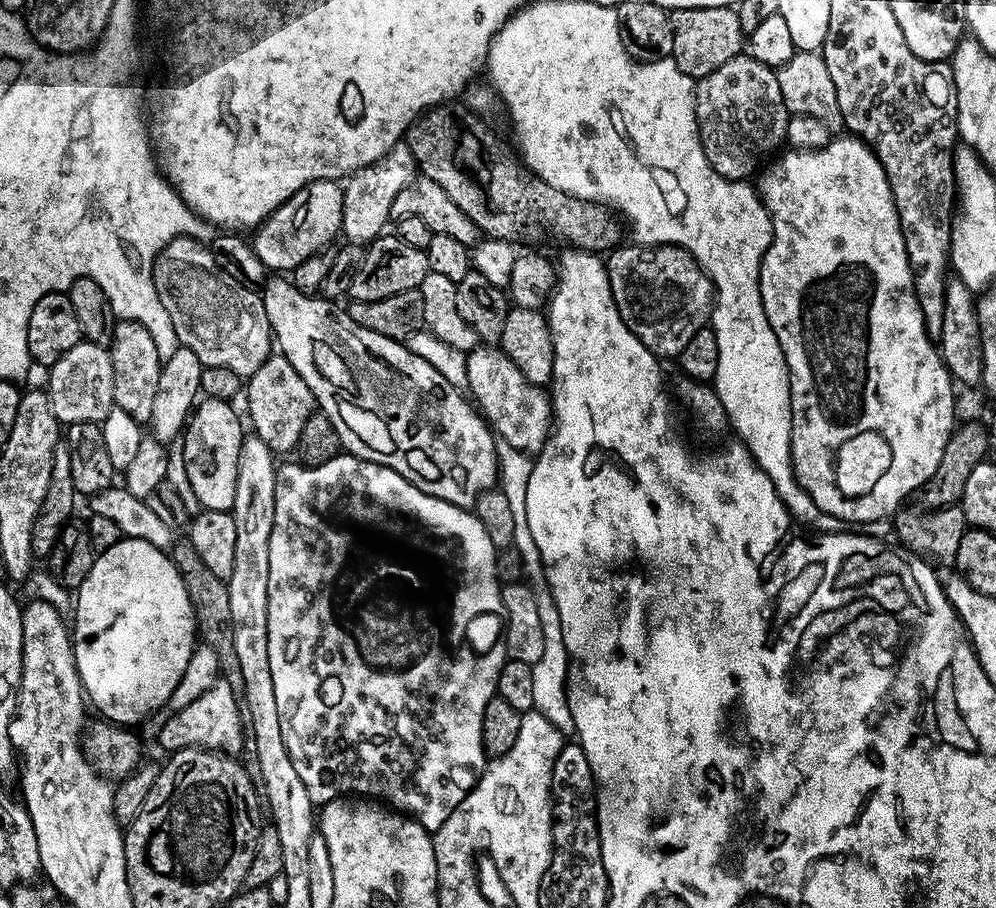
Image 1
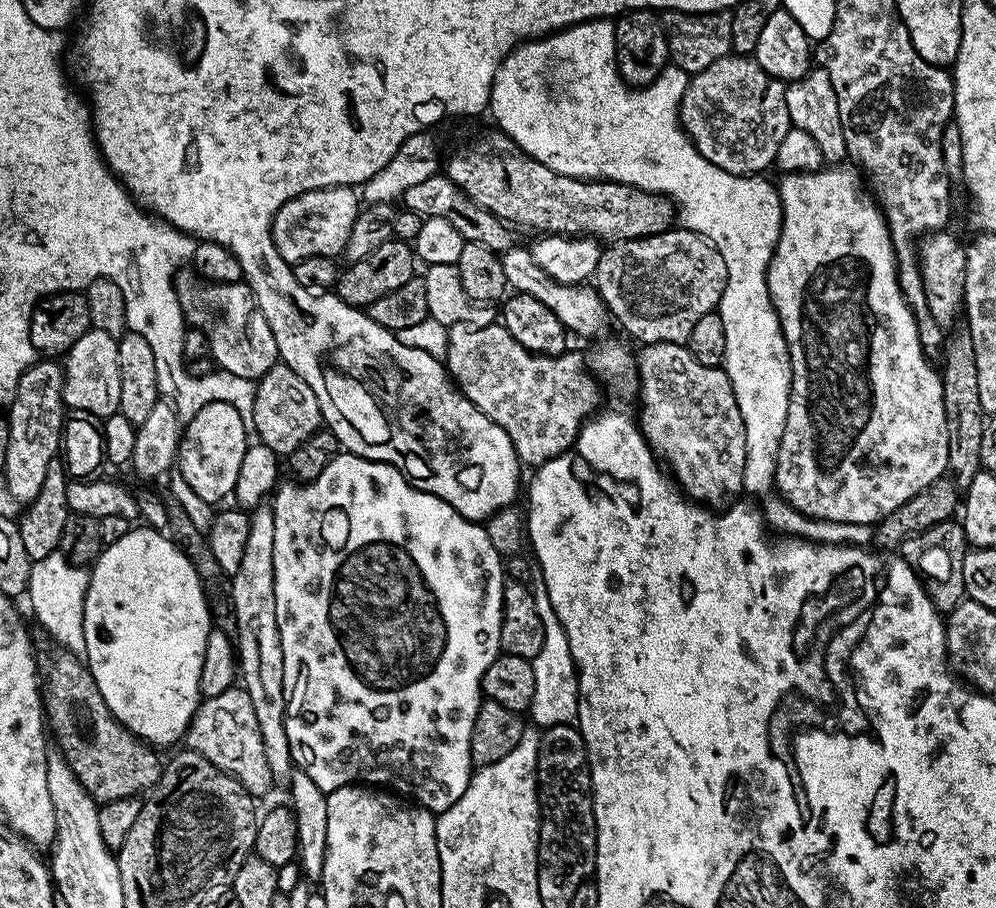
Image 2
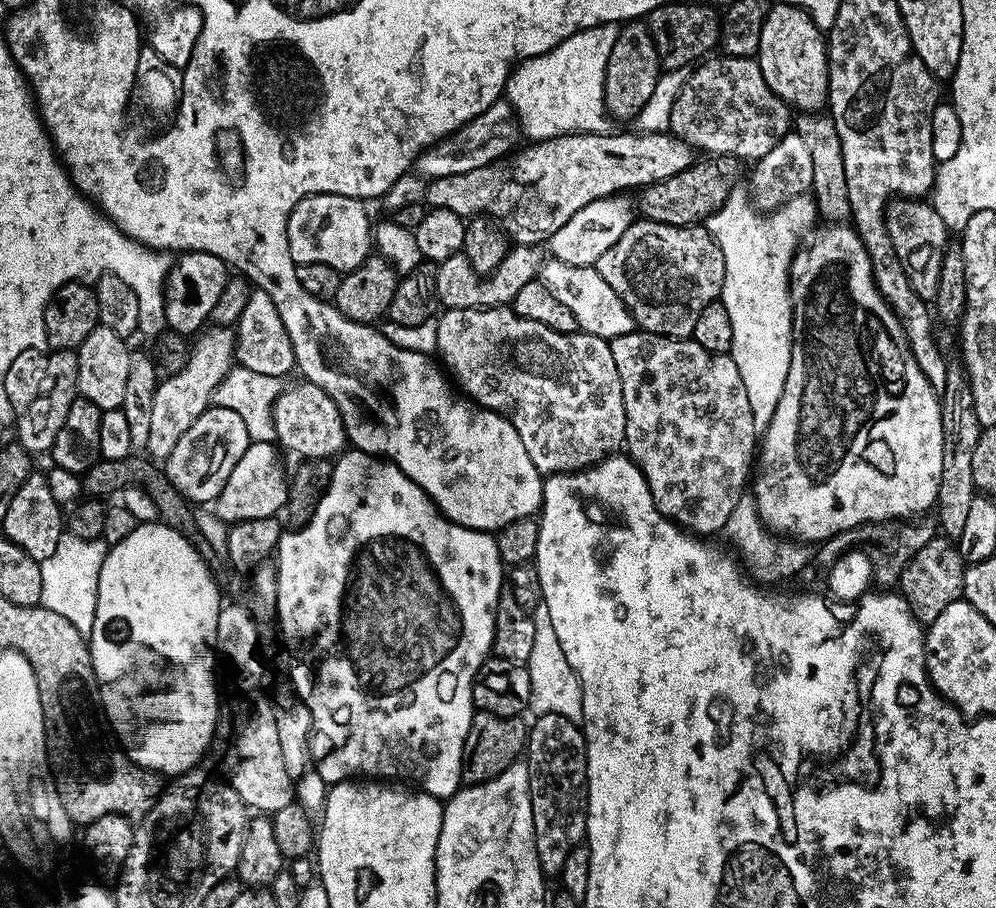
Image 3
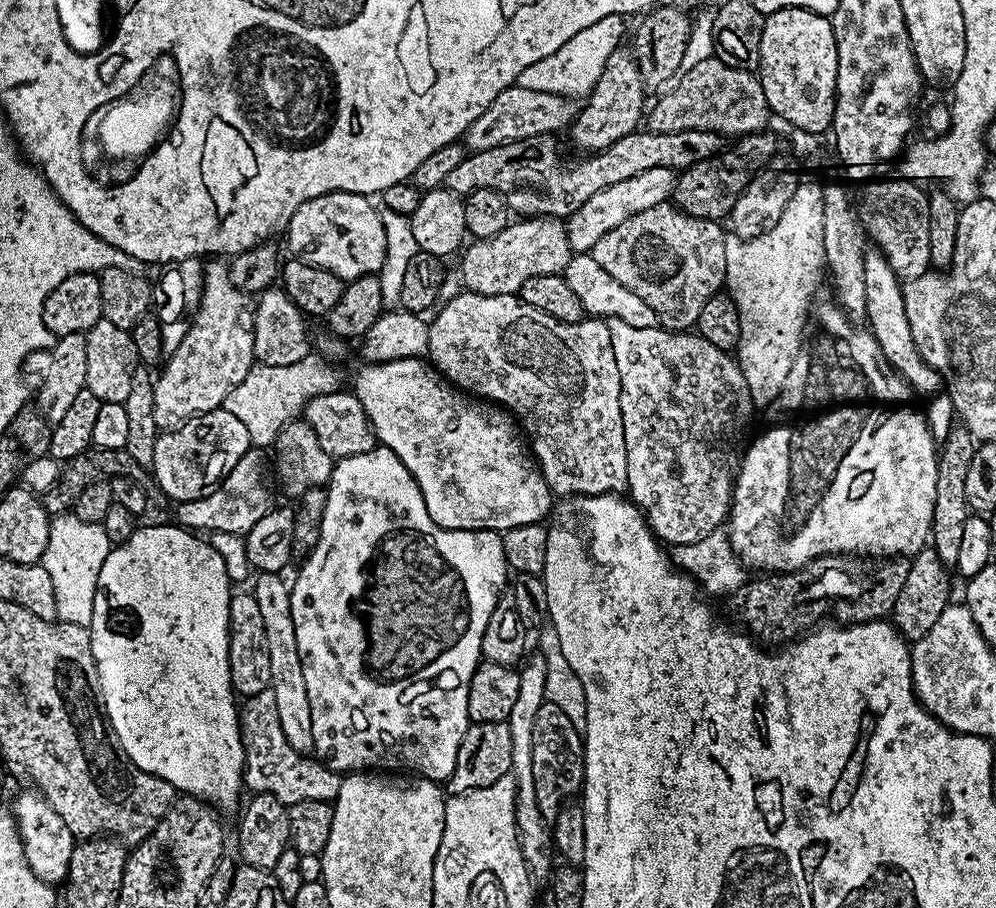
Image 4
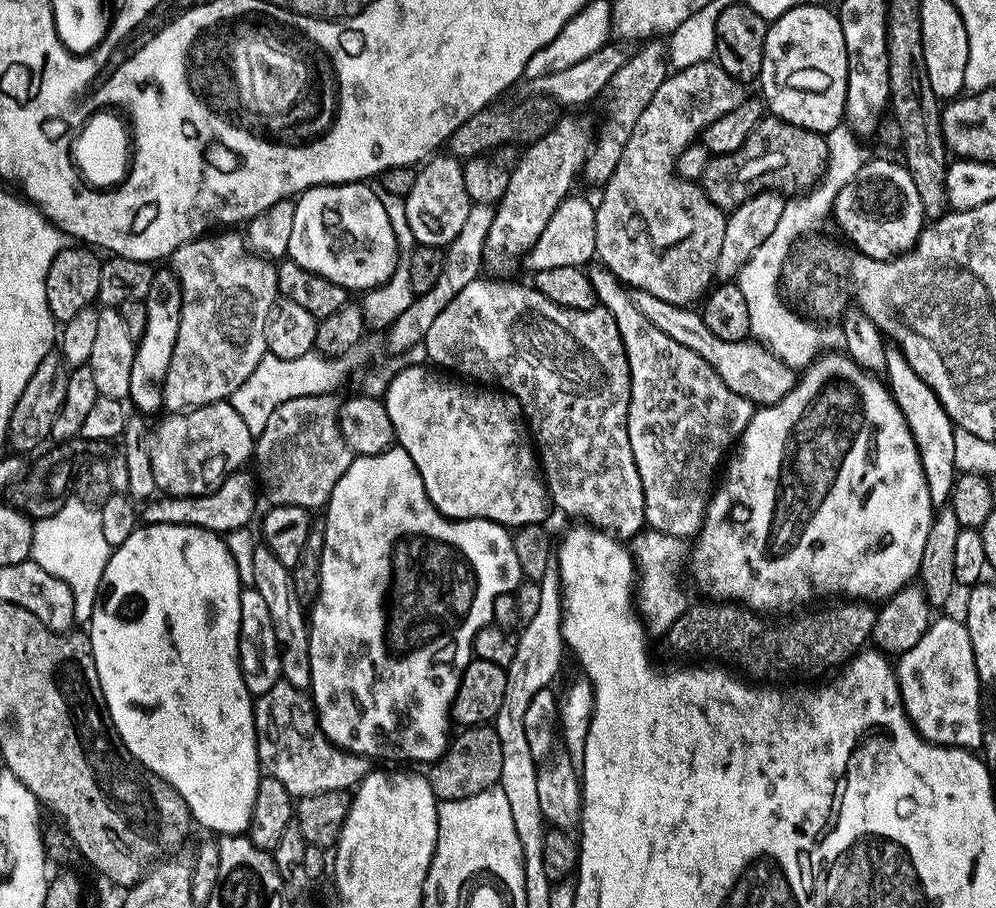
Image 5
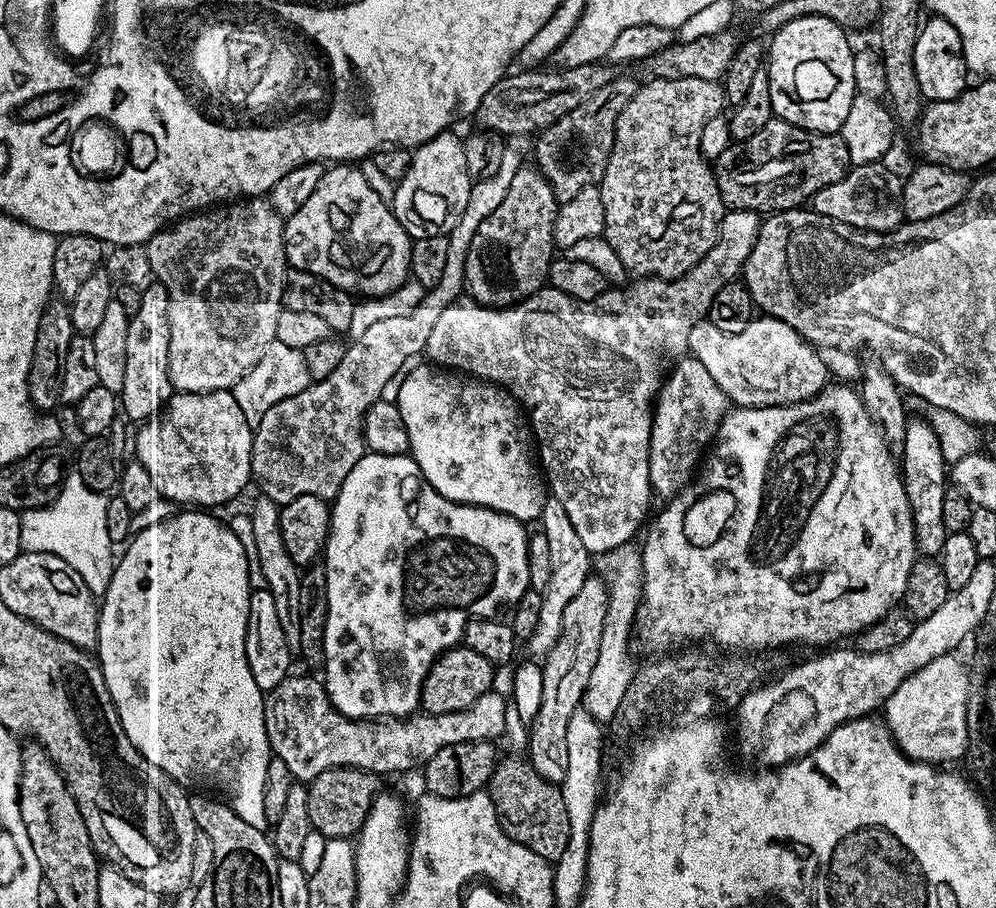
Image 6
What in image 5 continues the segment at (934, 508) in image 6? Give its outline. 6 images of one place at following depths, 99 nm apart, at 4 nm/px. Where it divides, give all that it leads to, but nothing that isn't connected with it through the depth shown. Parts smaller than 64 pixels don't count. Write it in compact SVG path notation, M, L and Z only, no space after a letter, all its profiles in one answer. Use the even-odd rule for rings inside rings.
M886 347L886 366L883 375L898 410L902 410L902 418L906 418L906 426L910 430L922 464L922 474L926 478L929 498L933 505L945 505L951 499L952 487L958 475L954 464L955 427L952 419L946 414L942 402L938 402L938 394L934 394L934 390L926 386L926 382L922 382L918 374L914 374L914 366L906 362L899 348Z

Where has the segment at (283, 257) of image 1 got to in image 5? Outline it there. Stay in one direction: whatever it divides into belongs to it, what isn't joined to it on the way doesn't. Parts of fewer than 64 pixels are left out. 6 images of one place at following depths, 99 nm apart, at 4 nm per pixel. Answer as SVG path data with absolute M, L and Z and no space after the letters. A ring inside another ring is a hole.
M364 182L355 184L319 184L316 188L308 188L305 192L301 192L295 201L296 209L294 210L294 226L291 227L291 235L287 259L293 260L298 266L302 266L306 270L310 270L314 274L322 274L322 278L330 278L330 282L338 282L338 286L349 290L367 290L369 288L377 288L379 284L384 284L394 274L396 263L402 259L400 252L400 244L396 241L398 230L394 226L390 226L390 214L386 214L386 210L382 207L380 201L380 192L375 187L369 186Z

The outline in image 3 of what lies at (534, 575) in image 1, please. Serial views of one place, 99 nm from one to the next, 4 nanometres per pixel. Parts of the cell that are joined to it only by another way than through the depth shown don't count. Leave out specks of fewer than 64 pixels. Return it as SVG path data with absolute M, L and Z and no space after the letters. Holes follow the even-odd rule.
M543 602L531 609L534 622L534 647L530 650L527 670L530 674L530 702L528 708L536 716L542 714L562 714L562 718L570 718L570 722L583 725L582 686L576 677L576 671L566 662L566 654L558 643L558 634L554 634L554 625L550 623L550 610L546 610Z

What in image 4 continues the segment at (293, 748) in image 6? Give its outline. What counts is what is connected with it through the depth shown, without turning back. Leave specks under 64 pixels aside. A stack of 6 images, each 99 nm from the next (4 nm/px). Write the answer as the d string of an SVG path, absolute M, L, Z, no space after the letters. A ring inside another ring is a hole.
M271 688L262 690L262 694L247 697L239 714L240 737L244 743L244 788L250 790L249 793L271 792L274 798L289 806L304 806L314 800L335 801L341 773L332 772L311 755L296 752L290 742L286 742Z

